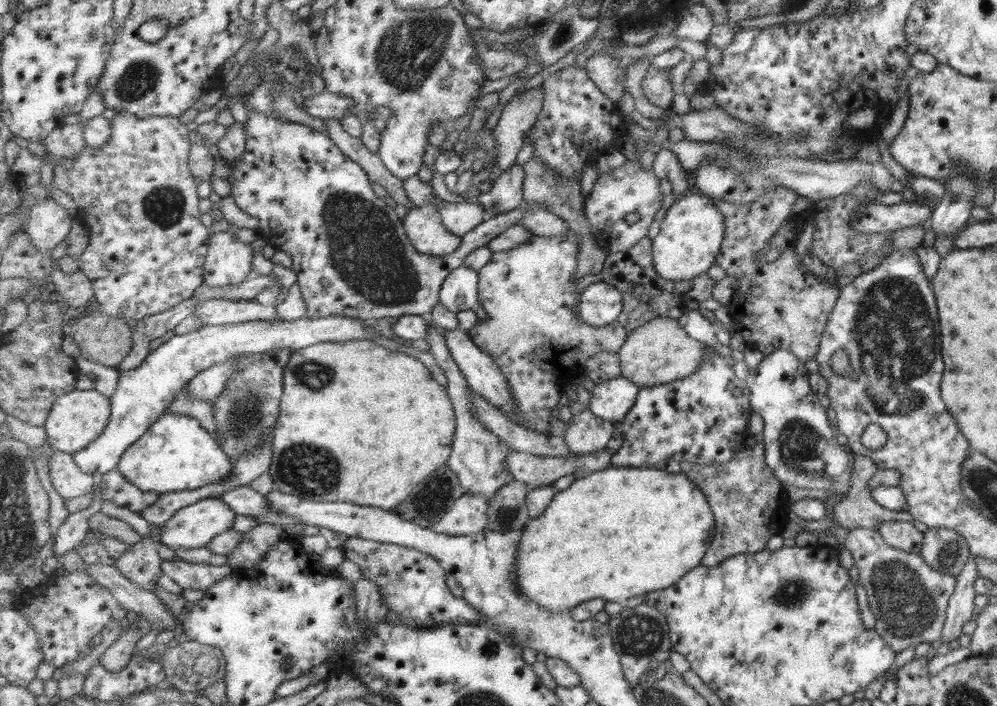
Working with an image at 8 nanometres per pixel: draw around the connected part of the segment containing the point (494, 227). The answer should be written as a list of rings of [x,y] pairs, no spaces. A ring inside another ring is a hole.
[[[248,110],[247,124],[246,124],[246,136],[247,136],[247,152],[239,156],[238,159],[229,161],[222,158],[230,165],[230,173],[228,174],[227,181],[230,183],[231,191],[230,195],[236,200],[237,206],[247,211],[247,214],[254,216],[261,220],[257,228],[257,232],[260,236],[264,237],[269,245],[272,245],[275,250],[282,250],[287,254],[290,254],[292,258],[292,270],[296,273],[298,281],[296,282],[301,288],[301,296],[305,306],[307,306],[306,316],[311,318],[323,318],[324,316],[333,316],[335,314],[344,314],[345,316],[353,316],[361,319],[387,319],[391,317],[399,318],[407,315],[419,315],[429,317],[434,308],[440,303],[440,291],[445,283],[446,278],[460,266],[463,266],[466,262],[467,256],[472,252],[475,252],[479,247],[486,246],[490,243],[499,233],[505,232],[508,228],[519,224],[520,220],[524,217],[527,209],[540,209],[548,210],[546,204],[542,202],[528,203],[526,208],[513,209],[490,218],[487,217],[477,228],[468,232],[463,237],[462,246],[458,248],[453,254],[447,256],[433,256],[426,255],[419,252],[415,245],[411,242],[410,237],[406,234],[406,227],[404,221],[399,218],[399,214],[395,212],[395,207],[387,205],[387,202],[383,198],[379,198],[373,191],[371,186],[372,179],[366,173],[366,169],[362,165],[357,164],[350,157],[347,157],[345,153],[339,149],[339,146],[331,141],[329,136],[325,136],[323,132],[315,130],[305,124],[294,123],[291,121],[285,121],[276,119],[262,112]]]

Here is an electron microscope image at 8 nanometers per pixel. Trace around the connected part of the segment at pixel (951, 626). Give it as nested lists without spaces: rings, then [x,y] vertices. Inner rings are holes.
[[[967,559],[958,576],[954,577],[954,589],[946,604],[945,620],[940,632],[940,638],[944,641],[957,639],[962,633],[963,624],[973,620],[973,598],[976,595],[973,583],[978,577],[974,559]]]

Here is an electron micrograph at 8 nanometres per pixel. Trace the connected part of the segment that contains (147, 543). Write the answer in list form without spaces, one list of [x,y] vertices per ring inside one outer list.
[[[165,526],[152,529],[152,534],[131,547],[115,565],[121,574],[145,590],[158,592],[156,582],[162,573],[163,560],[157,555],[157,548],[163,542],[162,532]]]

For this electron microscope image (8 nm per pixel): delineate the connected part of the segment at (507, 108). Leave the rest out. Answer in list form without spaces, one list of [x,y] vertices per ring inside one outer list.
[[[535,87],[519,94],[504,105],[500,118],[494,127],[497,143],[498,168],[506,171],[517,164],[519,152],[525,145],[525,135],[537,122],[546,99],[544,88]]]

